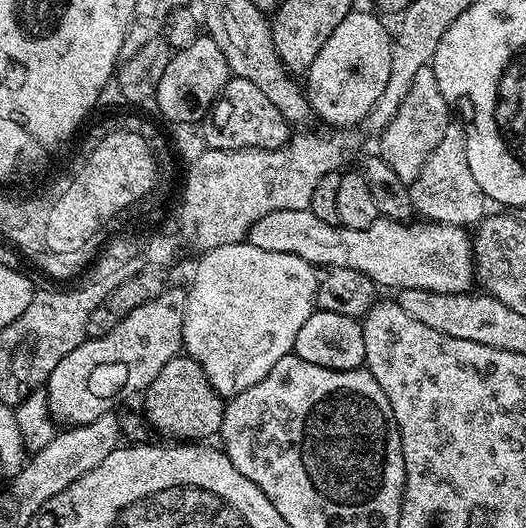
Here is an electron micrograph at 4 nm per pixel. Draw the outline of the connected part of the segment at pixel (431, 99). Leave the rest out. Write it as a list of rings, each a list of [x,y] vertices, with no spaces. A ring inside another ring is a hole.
[[[432,67],[418,68],[418,73],[410,83],[410,90],[406,92],[406,98],[398,104],[398,110],[394,112],[394,118],[378,134],[380,138],[378,153],[386,160],[386,164],[390,164],[390,168],[394,168],[398,180],[409,184],[418,180],[418,172],[422,172],[422,164],[426,164],[430,152],[438,148],[442,140],[442,132],[446,132],[449,121],[450,108],[441,90],[438,89],[438,80],[434,77]]]

